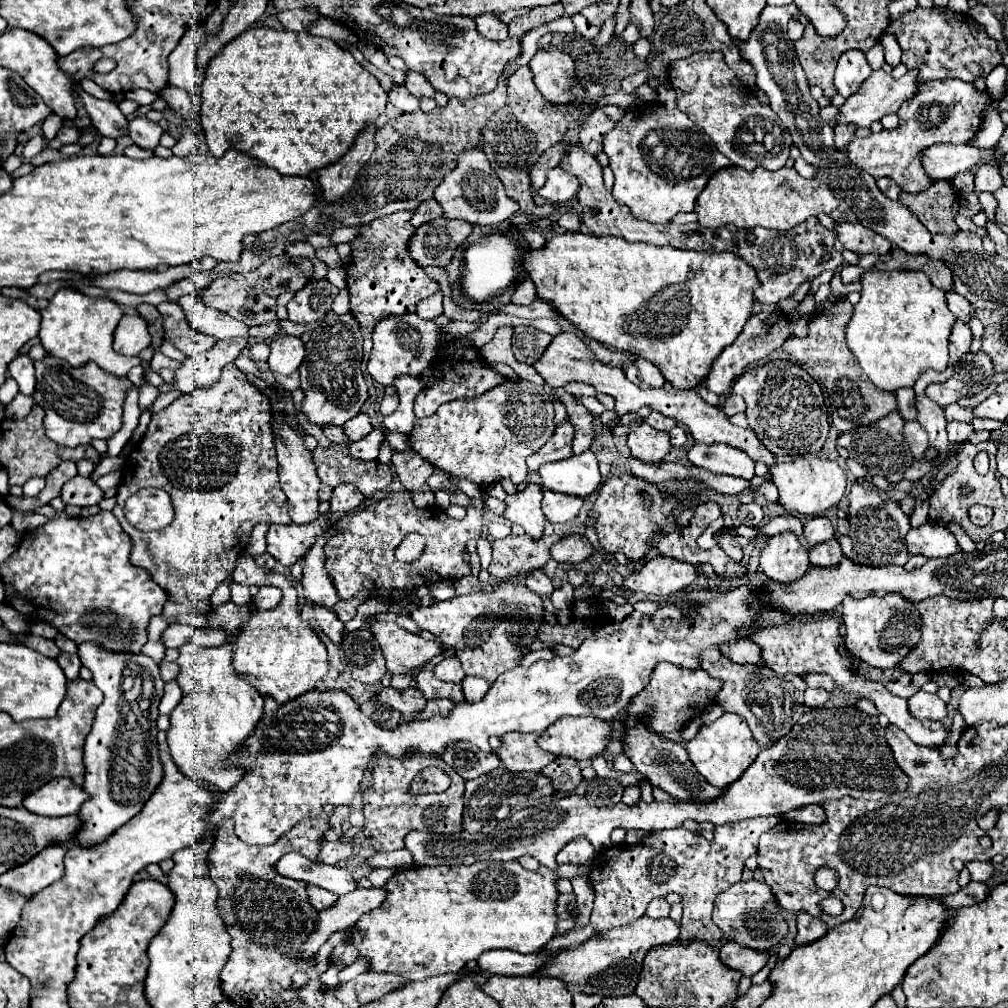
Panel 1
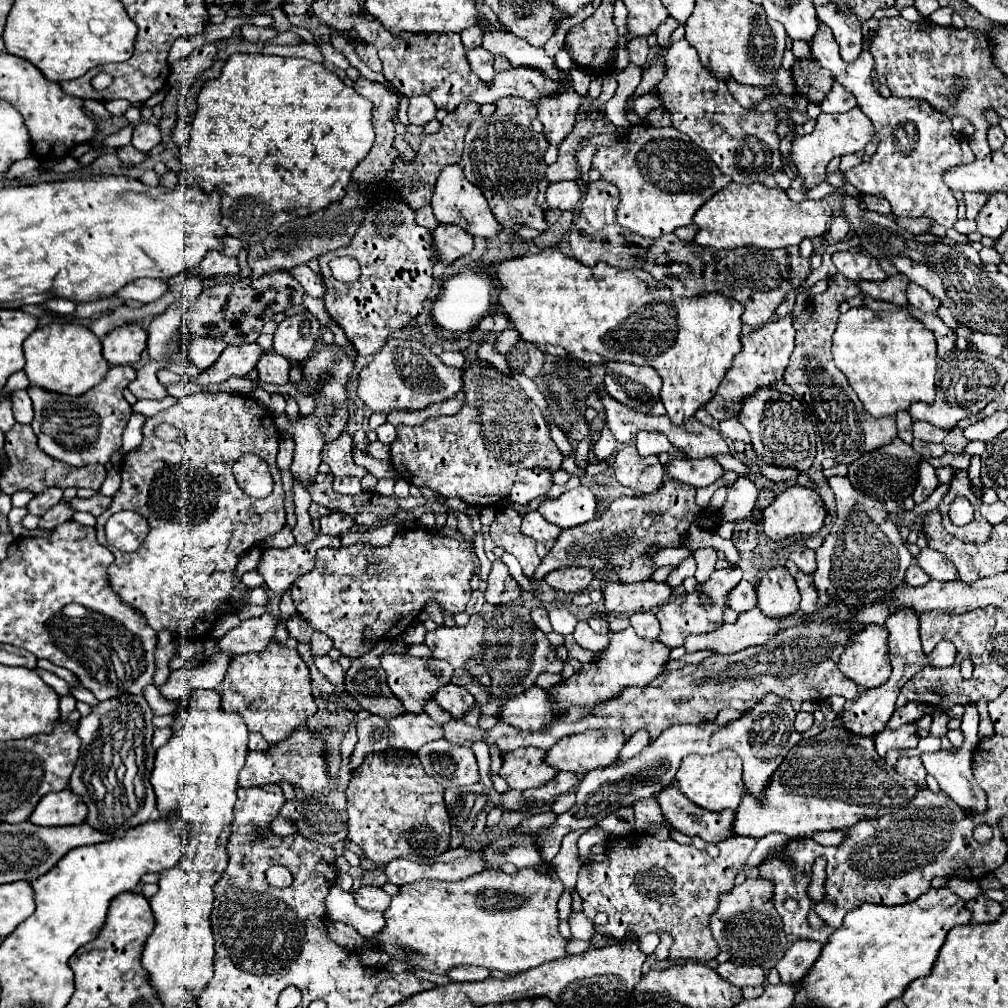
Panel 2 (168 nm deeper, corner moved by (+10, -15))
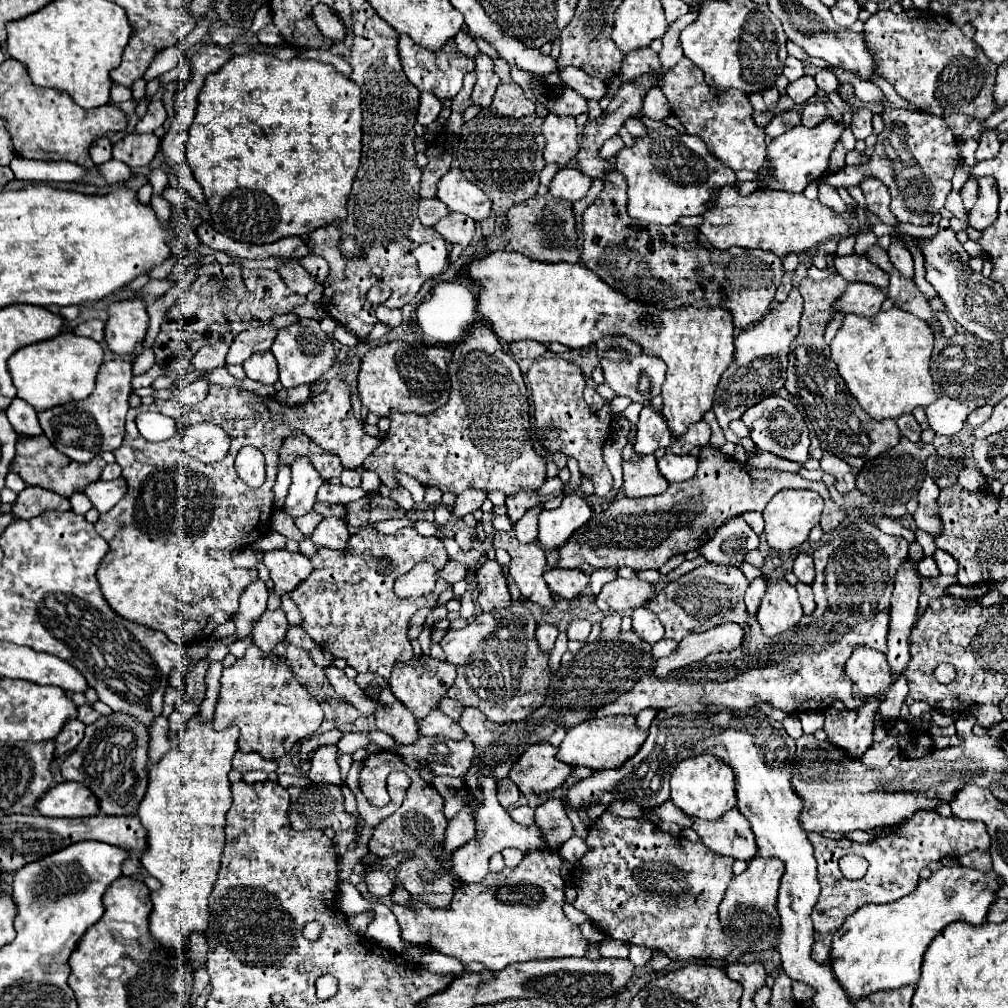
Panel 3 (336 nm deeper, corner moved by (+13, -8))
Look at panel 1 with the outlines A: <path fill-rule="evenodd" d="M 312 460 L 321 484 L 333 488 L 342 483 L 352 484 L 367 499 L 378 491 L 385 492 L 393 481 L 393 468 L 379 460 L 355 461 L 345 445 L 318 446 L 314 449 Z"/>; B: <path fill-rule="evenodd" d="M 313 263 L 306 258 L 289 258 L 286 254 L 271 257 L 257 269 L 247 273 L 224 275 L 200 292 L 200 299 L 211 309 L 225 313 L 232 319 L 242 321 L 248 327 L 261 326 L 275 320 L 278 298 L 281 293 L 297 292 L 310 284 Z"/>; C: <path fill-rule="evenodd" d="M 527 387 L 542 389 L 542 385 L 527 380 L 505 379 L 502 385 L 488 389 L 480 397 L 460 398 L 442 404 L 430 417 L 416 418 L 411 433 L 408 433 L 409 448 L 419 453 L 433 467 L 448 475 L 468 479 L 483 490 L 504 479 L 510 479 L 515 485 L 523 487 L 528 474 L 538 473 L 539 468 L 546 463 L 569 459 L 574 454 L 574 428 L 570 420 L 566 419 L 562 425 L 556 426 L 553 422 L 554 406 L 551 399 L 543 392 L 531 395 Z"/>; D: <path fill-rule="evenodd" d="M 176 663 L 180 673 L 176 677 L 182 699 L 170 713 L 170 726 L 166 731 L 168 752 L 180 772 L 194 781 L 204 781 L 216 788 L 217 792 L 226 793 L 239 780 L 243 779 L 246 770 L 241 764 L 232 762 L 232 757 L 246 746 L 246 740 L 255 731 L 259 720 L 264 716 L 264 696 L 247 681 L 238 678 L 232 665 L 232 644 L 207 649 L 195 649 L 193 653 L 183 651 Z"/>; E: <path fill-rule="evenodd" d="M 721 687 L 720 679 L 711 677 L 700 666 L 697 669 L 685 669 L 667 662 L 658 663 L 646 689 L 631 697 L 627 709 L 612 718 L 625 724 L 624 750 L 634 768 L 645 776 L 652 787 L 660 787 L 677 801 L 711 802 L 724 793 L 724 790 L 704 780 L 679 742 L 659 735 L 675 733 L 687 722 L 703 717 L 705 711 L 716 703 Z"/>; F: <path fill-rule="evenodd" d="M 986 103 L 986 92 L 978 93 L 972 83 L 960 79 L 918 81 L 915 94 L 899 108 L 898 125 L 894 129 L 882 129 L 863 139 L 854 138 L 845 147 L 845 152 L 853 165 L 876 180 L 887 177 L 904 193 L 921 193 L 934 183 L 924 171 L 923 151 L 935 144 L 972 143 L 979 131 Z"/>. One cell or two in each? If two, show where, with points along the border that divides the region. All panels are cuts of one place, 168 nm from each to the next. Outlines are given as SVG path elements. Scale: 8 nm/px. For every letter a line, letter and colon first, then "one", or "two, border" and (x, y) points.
A: one
B: one
C: two, border (556, 426), (551, 436), (525, 460), (528, 473)
D: one
E: two, border (625, 724), (631, 717), (636, 717), (658, 734)
F: one

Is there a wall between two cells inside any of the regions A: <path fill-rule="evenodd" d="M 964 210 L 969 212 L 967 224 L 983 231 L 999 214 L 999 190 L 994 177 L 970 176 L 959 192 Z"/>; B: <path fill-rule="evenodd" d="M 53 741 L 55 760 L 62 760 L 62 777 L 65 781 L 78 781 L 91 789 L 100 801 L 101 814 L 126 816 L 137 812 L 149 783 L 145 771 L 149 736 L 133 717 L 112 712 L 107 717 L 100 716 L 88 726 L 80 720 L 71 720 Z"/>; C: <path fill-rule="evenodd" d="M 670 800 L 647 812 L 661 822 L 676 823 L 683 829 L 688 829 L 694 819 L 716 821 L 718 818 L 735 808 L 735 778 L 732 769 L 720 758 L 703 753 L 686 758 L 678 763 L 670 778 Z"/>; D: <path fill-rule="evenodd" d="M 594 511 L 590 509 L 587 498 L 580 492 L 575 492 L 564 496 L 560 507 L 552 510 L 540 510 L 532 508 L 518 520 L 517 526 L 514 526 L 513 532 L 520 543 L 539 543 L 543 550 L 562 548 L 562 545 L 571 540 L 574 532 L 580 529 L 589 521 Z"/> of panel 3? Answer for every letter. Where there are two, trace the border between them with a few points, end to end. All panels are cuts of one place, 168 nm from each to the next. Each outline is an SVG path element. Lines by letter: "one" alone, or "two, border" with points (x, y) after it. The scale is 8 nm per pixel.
A: two, border (974, 177), (977, 185), (977, 198), (969, 212)
B: two, border (87, 726), (77, 745), (61, 759)
C: two, border (670, 800), (682, 810), (693, 819)
D: two, border (539, 511), (537, 527), (537, 542)

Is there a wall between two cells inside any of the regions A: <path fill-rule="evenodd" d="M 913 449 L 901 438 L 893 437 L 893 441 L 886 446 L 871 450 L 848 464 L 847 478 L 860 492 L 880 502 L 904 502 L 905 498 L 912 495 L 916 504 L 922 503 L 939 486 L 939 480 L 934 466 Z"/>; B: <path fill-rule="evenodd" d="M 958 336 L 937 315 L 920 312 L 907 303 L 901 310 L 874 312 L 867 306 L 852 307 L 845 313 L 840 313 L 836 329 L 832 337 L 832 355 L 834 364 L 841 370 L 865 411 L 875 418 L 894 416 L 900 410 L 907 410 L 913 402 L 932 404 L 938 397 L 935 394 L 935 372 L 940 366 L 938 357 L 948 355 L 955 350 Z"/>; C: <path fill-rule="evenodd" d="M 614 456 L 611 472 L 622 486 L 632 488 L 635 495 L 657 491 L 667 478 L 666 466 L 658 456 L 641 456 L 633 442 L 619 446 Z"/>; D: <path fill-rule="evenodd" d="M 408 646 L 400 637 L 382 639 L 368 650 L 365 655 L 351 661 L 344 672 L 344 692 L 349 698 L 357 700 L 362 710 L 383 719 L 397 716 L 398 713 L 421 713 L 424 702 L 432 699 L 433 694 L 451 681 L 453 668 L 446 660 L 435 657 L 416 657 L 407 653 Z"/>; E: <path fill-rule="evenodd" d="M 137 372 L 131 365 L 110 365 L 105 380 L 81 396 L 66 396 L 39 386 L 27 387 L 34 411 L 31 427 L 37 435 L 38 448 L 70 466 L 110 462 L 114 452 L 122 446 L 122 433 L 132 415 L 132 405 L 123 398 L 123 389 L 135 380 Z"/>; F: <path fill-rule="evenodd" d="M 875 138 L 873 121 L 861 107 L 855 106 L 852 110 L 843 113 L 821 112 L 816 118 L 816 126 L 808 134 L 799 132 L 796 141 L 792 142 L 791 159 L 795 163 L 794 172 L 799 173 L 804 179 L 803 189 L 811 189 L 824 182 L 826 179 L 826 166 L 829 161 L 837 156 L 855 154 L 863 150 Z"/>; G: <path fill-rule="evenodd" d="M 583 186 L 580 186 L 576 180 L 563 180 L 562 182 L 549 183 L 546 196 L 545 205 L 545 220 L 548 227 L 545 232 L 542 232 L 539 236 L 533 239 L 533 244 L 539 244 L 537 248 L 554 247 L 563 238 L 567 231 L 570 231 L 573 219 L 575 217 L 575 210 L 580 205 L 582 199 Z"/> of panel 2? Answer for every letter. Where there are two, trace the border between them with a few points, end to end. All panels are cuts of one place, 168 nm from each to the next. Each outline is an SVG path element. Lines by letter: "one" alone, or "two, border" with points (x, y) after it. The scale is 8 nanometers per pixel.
A: two, border (922, 459), (917, 463), (917, 477), (912, 489), (912, 495)
B: two, border (906, 307), (932, 333), (938, 356)
C: one
D: two, border (406, 653), (385, 651), (378, 658), (389, 690), (405, 710)
E: one
F: one
G: two, border (545, 209), (571, 210), (574, 212)

